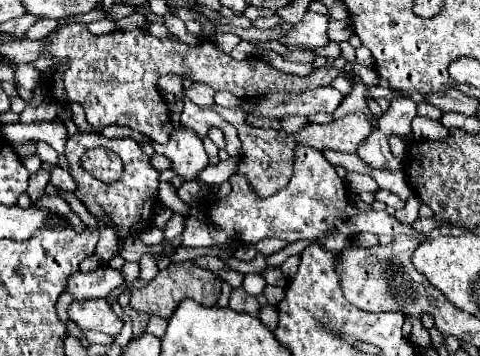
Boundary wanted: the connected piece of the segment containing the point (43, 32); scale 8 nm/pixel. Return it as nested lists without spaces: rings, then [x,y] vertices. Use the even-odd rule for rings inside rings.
[[[39,20],[25,32],[23,38],[27,38],[27,40],[43,40],[57,26],[59,26],[59,20]]]

